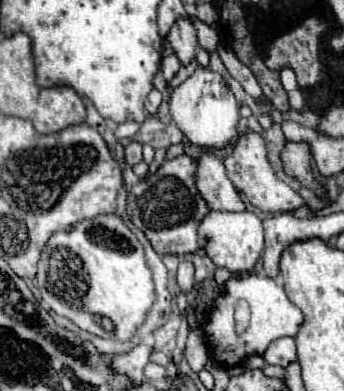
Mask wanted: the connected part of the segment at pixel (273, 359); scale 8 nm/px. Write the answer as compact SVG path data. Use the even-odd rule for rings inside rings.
M280 337L276 339L268 351L264 353L264 359L266 363L270 365L280 365L280 367L286 367L288 363L296 361L298 355L296 355L296 343L292 337Z

